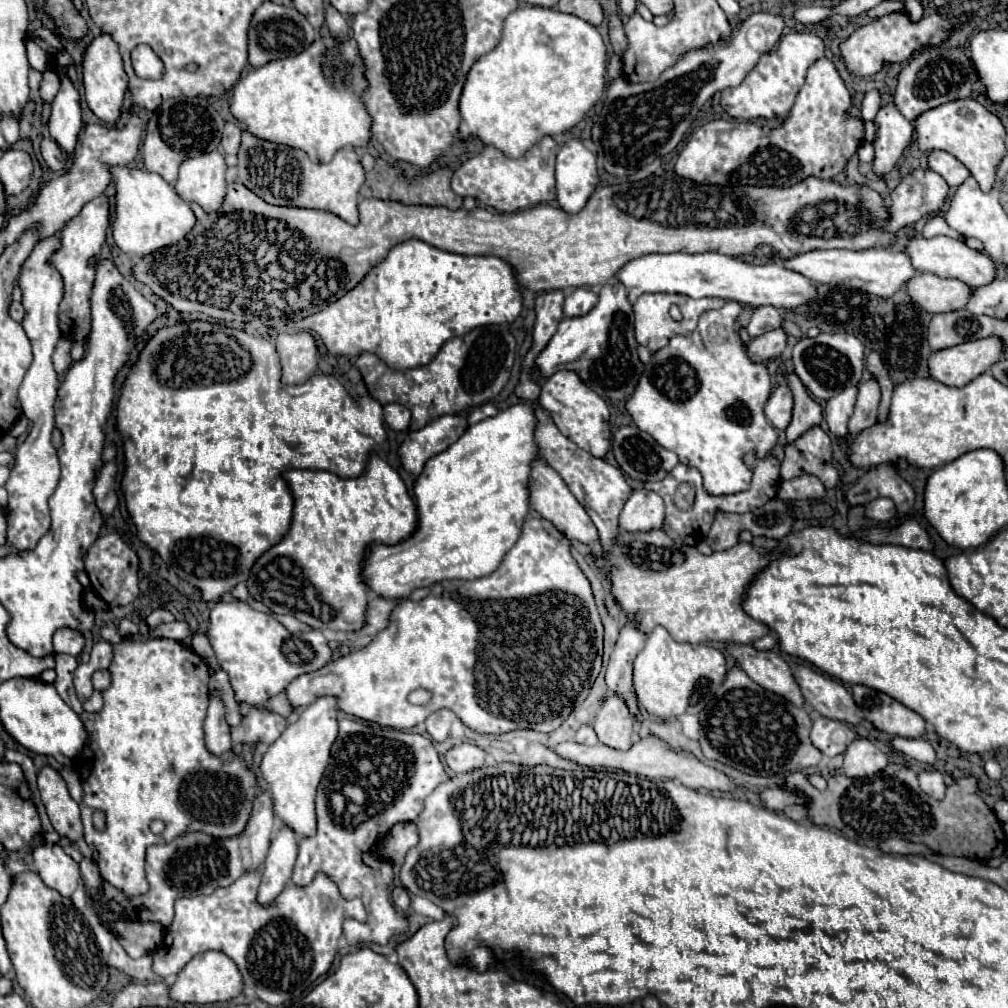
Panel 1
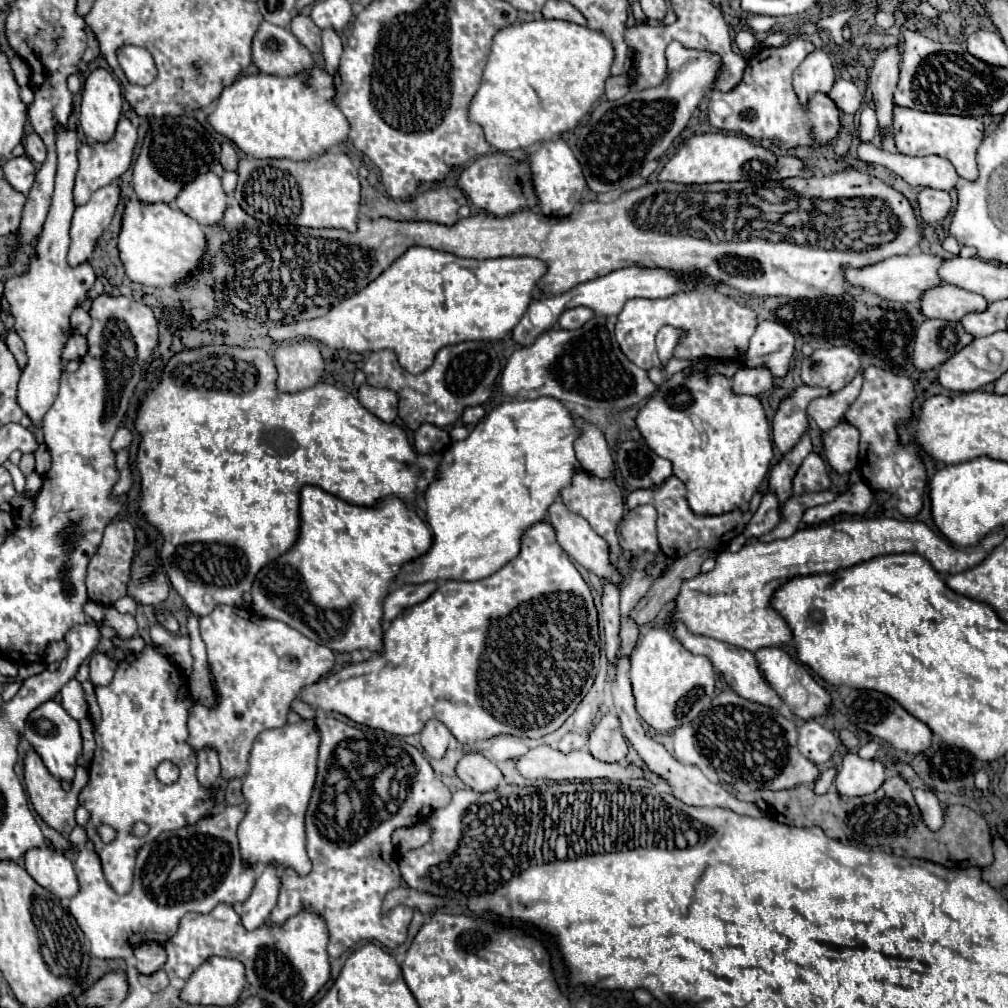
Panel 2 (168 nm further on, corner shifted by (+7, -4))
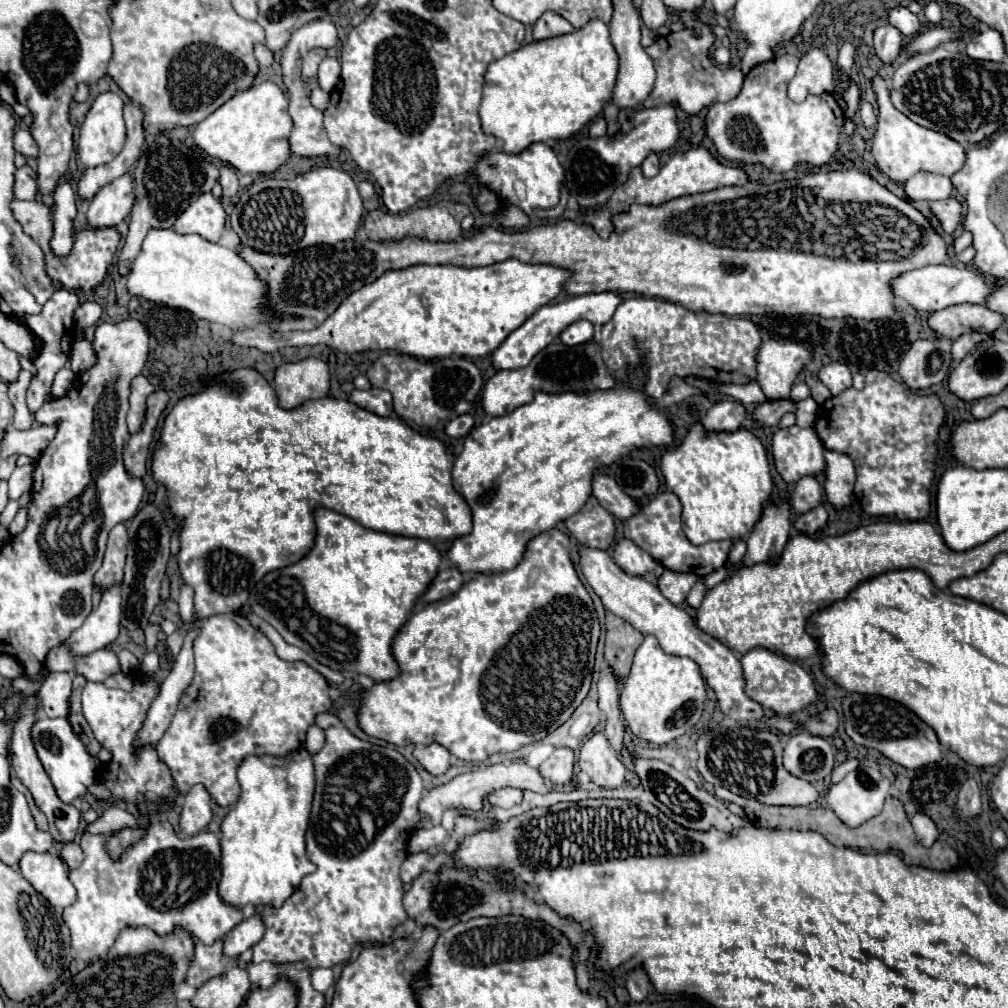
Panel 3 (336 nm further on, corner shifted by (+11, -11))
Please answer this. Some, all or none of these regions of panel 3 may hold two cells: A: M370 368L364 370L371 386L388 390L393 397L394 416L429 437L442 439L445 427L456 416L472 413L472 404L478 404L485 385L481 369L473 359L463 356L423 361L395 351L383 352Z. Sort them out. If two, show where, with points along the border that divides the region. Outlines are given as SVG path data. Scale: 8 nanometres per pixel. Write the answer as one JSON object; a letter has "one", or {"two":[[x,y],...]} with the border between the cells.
{"A":"one"}

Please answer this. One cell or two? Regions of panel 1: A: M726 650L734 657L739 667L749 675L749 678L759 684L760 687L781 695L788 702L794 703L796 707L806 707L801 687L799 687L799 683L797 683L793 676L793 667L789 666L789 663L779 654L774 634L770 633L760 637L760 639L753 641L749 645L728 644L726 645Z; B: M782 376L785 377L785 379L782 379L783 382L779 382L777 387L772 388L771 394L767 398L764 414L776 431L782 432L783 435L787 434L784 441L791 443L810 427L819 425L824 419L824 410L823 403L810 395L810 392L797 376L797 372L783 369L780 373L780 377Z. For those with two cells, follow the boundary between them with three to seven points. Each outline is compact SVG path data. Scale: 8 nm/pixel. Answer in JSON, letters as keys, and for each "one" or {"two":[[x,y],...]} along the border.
{"A":{"two":[[750,645],[757,650],[776,649]]},"B":{"two":[[782,382],[789,388],[793,402],[791,418],[782,432]]}}

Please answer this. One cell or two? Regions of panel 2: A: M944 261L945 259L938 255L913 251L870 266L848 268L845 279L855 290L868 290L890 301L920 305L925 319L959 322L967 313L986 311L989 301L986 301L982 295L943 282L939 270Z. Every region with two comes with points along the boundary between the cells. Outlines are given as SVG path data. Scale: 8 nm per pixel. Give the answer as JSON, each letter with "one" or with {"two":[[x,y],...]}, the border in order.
{"A":{"two":[[942,282],[929,288],[920,297],[920,304]]}}

